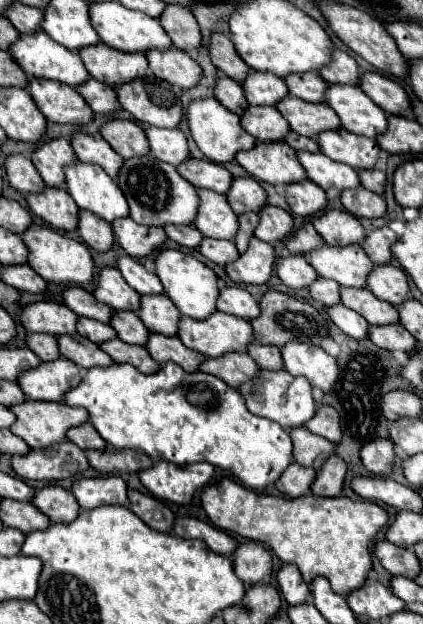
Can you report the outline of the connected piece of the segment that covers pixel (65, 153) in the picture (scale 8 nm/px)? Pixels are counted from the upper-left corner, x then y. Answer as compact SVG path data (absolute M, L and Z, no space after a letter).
M65 138L49 140L31 154L31 162L39 170L43 182L47 186L59 186L59 188L65 186L63 166L67 166L69 162L75 162L75 160L77 160L77 156L75 156L69 140L65 140Z

